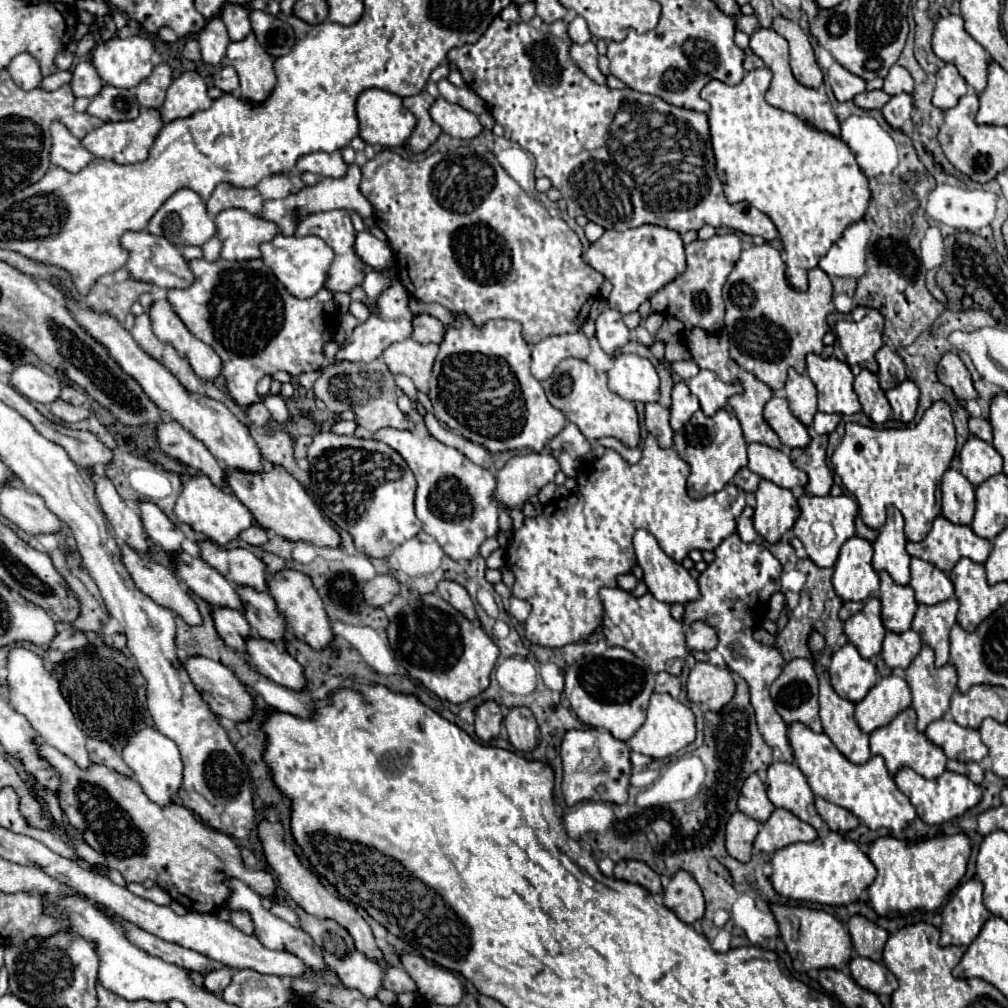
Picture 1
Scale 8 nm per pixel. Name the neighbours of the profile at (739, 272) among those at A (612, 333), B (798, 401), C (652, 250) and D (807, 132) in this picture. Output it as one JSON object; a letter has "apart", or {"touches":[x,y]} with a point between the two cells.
{"A":"apart","B":{"touches":[786,375]},"C":"apart","D":{"touches":[787,279]}}

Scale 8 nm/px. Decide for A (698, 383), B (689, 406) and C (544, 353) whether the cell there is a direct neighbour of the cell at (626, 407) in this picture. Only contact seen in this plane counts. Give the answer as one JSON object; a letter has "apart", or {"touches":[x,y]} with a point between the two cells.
{"A":"apart","B":"apart","C":{"touches":[559,362]}}

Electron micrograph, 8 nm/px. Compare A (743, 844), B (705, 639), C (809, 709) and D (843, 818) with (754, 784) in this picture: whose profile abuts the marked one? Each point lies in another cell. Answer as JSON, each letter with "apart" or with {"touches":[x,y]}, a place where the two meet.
{"A":{"touches":[749,816]},"B":"apart","C":"apart","D":"apart"}

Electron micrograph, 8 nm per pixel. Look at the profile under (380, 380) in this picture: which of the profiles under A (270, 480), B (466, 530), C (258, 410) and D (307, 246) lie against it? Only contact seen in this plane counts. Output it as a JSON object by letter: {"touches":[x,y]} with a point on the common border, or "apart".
{"A":"apart","B":{"touches":[386,427]},"C":"apart","D":"apart"}

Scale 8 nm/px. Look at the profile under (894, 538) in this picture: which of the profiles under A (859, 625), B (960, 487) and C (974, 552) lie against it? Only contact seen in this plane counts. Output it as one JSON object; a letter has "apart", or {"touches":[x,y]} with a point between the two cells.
{"A":"apart","B":"apart","C":{"touches":[906,550]}}

